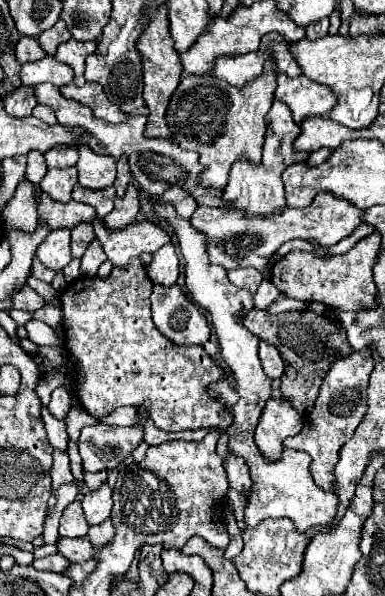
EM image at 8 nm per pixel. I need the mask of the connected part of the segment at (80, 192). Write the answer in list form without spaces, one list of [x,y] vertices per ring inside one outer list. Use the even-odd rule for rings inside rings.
[[[76,186],[74,192],[72,192],[72,198],[76,202],[84,202],[84,204],[94,206],[96,208],[96,214],[100,218],[104,218],[108,212],[112,212],[112,208],[114,208],[114,196],[116,196],[116,192],[114,192],[112,186],[108,186],[104,190],[96,190],[96,192],[92,192],[88,188]]]

